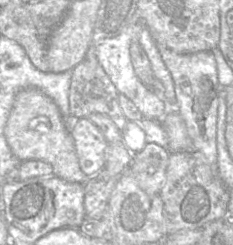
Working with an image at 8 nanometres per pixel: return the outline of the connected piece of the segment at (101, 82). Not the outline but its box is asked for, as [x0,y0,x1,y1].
[69,46,129,130]

